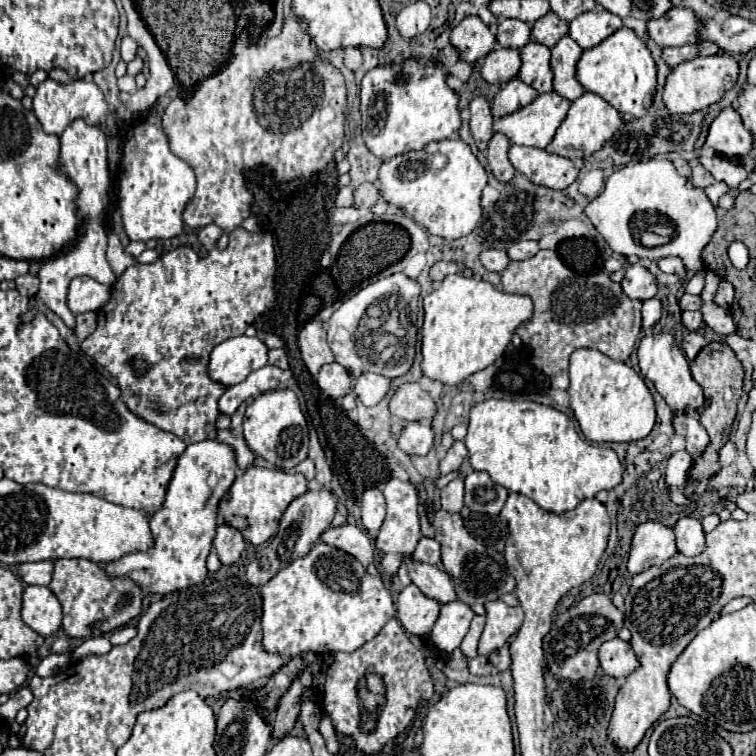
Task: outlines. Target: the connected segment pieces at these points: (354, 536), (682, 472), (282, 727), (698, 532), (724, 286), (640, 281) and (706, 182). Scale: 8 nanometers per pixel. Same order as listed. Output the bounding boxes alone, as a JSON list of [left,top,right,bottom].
[[321,523,375,567],[665,451,693,505],[273,677,305,737],[675,517,705,555],[713,279,733,309],[621,263,657,299],[691,165,715,189]]

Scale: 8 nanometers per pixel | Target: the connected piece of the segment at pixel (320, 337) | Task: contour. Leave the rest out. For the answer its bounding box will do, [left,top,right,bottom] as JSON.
[299,321,335,375]

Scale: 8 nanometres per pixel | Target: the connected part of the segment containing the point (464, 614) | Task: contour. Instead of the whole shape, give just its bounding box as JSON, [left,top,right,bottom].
[431,601,475,653]

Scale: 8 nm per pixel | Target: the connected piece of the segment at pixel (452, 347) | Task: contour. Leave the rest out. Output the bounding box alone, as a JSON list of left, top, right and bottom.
[421,273,533,385]

